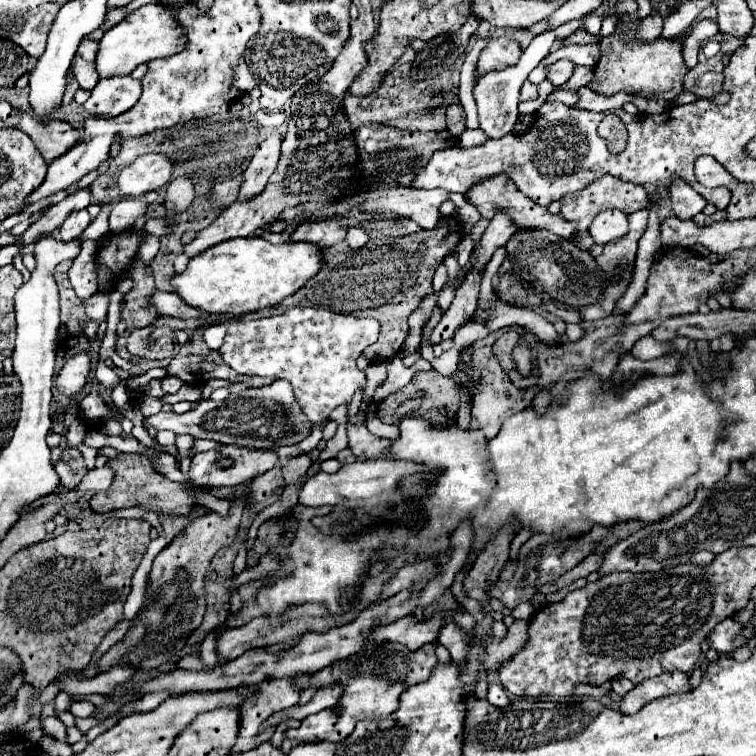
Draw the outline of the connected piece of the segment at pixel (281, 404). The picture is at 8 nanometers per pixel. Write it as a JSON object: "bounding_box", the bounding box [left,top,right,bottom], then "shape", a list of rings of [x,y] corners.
{"bounding_box":[145,379,313,449],"shape":[[[277,379],[269,387],[259,389],[245,389],[239,395],[229,395],[225,401],[201,401],[191,411],[177,415],[157,413],[145,419],[147,425],[157,429],[169,429],[173,433],[187,433],[195,439],[209,439],[225,445],[241,445],[241,447],[255,447],[255,449],[277,449],[281,445],[297,445],[311,435],[313,423],[305,417],[297,399],[293,397],[293,387],[285,379]]]}

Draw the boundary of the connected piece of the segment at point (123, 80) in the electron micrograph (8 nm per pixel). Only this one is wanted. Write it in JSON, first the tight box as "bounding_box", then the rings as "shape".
{"bounding_box":[85,75,141,117],"shape":[[[113,75],[105,77],[91,91],[91,97],[85,101],[85,109],[91,115],[117,117],[129,111],[141,97],[141,81],[131,75]]]}

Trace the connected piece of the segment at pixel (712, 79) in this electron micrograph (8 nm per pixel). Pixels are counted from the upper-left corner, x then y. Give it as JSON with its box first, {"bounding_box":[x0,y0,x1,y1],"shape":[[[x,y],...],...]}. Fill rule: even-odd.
{"bounding_box":[683,55,723,99],"shape":[[[699,55],[699,63],[689,69],[689,73],[683,79],[683,89],[687,93],[693,93],[697,97],[709,99],[721,91],[723,85],[723,63],[721,57],[707,59],[705,55]],[[699,79],[699,81],[695,81]]]}

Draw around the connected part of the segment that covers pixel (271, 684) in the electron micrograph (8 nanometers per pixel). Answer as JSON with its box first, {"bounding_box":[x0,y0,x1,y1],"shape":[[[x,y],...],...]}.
{"bounding_box":[233,677,301,753],"shape":[[[269,677],[267,681],[261,681],[257,685],[257,691],[241,703],[241,729],[237,737],[237,745],[233,753],[237,751],[247,751],[257,747],[263,741],[269,741],[275,729],[269,729],[269,733],[263,733],[257,737],[259,727],[275,713],[297,705],[301,691],[295,687],[291,679],[273,679]]]}

